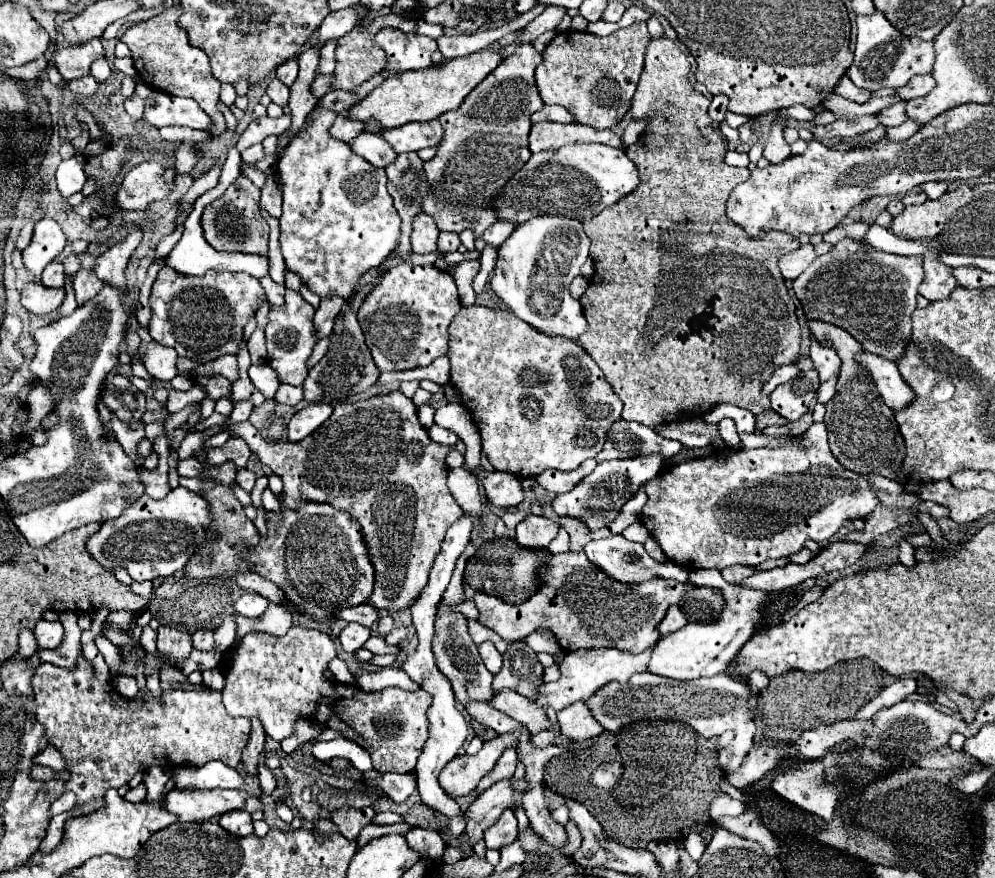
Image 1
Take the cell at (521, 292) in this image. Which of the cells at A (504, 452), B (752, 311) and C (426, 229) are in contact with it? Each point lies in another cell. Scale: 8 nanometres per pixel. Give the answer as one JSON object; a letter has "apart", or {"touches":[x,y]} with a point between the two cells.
{"A":{"touches":[539,329]},"B":{"touches":[584,317]},"C":"apart"}

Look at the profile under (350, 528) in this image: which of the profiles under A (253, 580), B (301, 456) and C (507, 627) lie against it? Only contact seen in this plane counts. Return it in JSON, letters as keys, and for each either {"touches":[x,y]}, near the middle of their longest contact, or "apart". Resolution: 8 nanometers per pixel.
{"A":{"touches":[271,582]},"B":{"touches":[355,522]},"C":"apart"}

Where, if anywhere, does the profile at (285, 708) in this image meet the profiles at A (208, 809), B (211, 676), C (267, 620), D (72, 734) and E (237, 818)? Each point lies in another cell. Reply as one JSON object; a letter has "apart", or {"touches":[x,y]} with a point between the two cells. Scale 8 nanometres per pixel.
{"A":"apart","B":{"touches":[224,681]},"C":{"touches":[267,632]},"D":{"touches":[228,712]},"E":"apart"}

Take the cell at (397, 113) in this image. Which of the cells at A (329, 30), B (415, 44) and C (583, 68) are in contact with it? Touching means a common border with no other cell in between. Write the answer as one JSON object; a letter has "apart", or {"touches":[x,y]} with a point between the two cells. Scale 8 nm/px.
{"A":"apart","B":{"touches":[415,69]},"C":"apart"}

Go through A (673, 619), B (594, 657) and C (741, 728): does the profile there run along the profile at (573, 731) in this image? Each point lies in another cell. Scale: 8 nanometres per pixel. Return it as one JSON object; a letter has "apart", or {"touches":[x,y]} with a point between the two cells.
{"A":"apart","B":{"touches":[572,704]},"C":{"touches":[594,716]}}

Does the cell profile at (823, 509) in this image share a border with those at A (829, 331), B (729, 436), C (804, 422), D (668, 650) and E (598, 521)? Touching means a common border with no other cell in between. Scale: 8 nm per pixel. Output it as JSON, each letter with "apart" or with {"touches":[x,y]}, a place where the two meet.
{"A":{"touches":[835,457]},"B":{"touches":[733,448]},"C":{"touches":[803,431]},"D":{"touches":[705,568]},"E":{"touches":[654,476]}}

